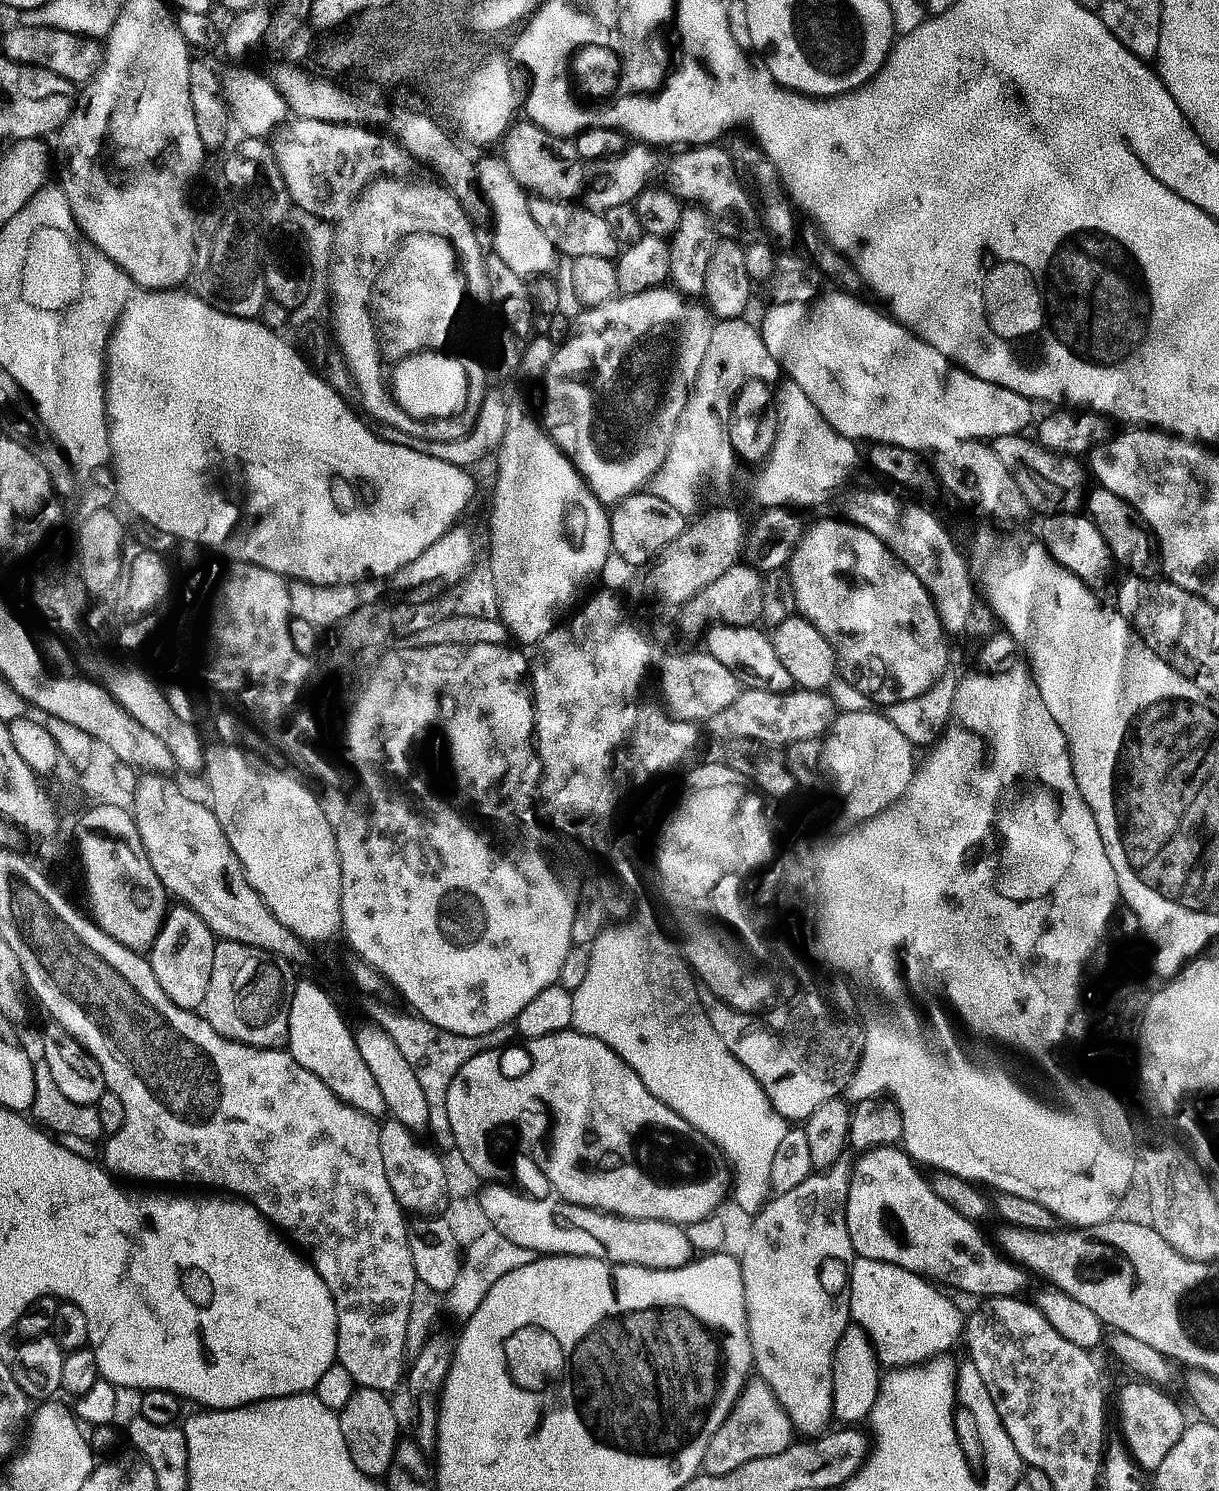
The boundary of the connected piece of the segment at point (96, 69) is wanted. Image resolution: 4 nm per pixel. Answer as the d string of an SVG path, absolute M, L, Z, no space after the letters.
M15 27L5 34L4 48L2 48L2 55L14 62L50 70L50 74L58 74L58 78L66 78L77 86L91 84L95 76L102 70L106 48L99 39L70 34L66 30Z

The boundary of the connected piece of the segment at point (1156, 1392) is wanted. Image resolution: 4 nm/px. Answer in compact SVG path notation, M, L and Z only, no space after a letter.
M1132 1382L1128 1384L1120 1392L1120 1432L1123 1445L1128 1449L1134 1459L1144 1472L1148 1474L1155 1473L1156 1469L1162 1466L1162 1462L1166 1460L1166 1454L1170 1454L1170 1450L1174 1450L1174 1446L1178 1444L1182 1438L1186 1427L1186 1419L1184 1420L1184 1412L1171 1400L1171 1395L1157 1388L1155 1384L1147 1382Z

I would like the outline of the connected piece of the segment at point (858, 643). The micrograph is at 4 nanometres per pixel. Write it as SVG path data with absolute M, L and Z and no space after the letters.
M820 520L813 528L811 525L805 531L800 544L793 551L790 573L793 580L794 594L797 596L799 615L803 616L805 620L809 620L832 643L839 667L842 669L843 679L848 680L854 686L858 686L858 690L862 690L862 694L866 694L866 698L870 698L873 705L887 706L898 702L910 702L910 698L922 698L922 694L930 691L948 673L950 667L948 659L952 656L951 650L948 649L950 637L942 624L942 618L938 614L932 595L928 593L924 583L905 564L900 563L895 554L878 537L867 532L859 524L840 520Z

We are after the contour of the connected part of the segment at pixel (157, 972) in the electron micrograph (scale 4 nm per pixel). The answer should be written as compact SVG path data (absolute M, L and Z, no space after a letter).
M176 906L164 917L164 925L160 927L150 954L156 957L156 965L152 967L154 978L158 978L158 986L162 986L166 998L170 998L174 1006L191 1012L203 1009L210 974L214 970L217 943L218 937L192 908Z

